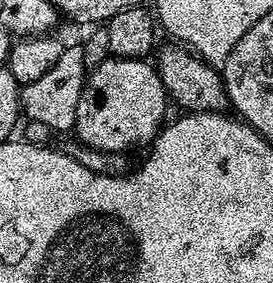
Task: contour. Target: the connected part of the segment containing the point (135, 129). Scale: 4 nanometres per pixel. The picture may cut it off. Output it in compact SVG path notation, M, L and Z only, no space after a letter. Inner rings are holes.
M110 56L97 69L90 71L83 83L83 95L77 104L77 120L74 137L91 150L134 151L134 146L146 147L155 141L156 134L164 125L163 113L169 107L169 95L163 86L158 69L142 58L116 58Z

